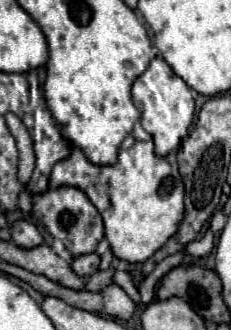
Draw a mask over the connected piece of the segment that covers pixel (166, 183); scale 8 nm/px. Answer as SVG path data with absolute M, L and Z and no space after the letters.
M135 142L129 150L119 150L117 164L113 166L97 166L85 158L79 148L73 148L67 160L55 164L49 180L51 188L59 186L75 186L81 188L89 200L99 210L103 224L105 224L105 238L109 240L111 252L125 262L145 262L151 258L179 228L183 218L183 182L179 172L175 172L163 158L153 154L153 142Z

